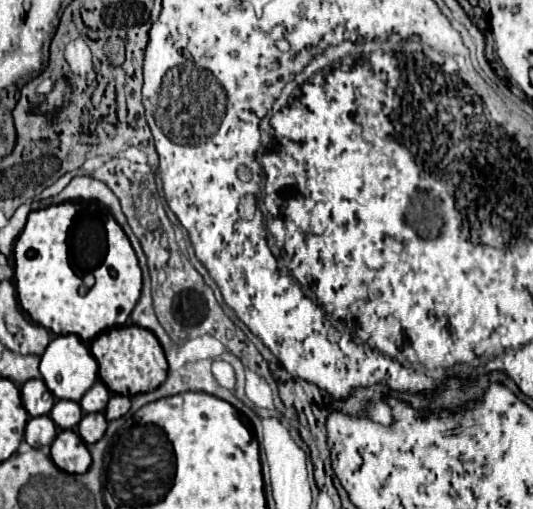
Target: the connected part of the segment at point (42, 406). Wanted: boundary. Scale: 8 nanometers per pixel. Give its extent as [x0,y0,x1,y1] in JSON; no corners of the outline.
[22,379,54,417]

